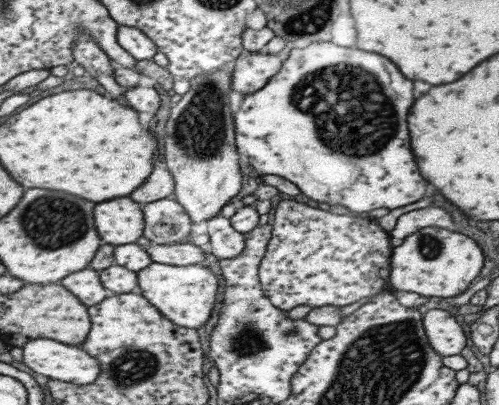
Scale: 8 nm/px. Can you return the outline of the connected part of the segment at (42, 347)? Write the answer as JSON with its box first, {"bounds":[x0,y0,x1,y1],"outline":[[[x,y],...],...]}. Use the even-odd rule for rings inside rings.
{"bounds":[21,338,100,385],"outline":[[[39,338],[29,339],[21,348],[21,362],[49,379],[85,385],[93,383],[100,372],[96,359],[77,345]]]}

